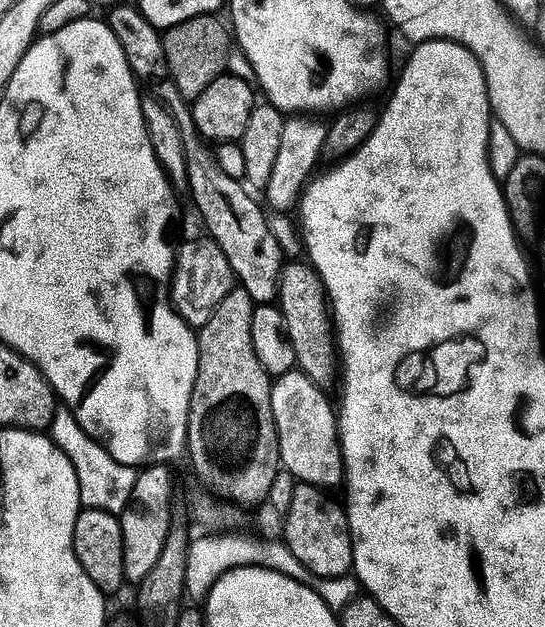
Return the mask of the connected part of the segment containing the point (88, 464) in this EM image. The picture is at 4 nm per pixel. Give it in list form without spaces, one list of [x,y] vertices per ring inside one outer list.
[[[58,408],[53,424],[47,430],[48,436],[71,459],[71,467],[75,467],[75,475],[79,479],[81,503],[84,508],[98,509],[108,513],[122,514],[129,508],[131,495],[138,492],[138,470],[132,465],[120,465],[111,454],[101,446],[75,419],[70,409]]]

